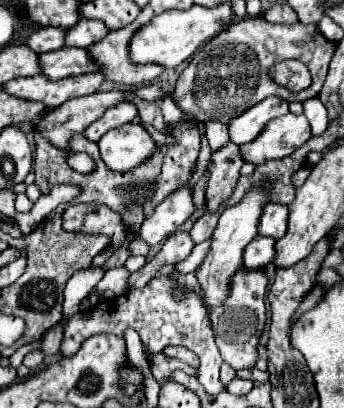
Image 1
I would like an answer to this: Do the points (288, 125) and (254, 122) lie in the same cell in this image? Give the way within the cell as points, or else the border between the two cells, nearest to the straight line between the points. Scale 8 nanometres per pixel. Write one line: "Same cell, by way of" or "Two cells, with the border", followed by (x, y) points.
Two cells, with the border (239, 146), (256, 139), (264, 130), (268, 121), (291, 113)

